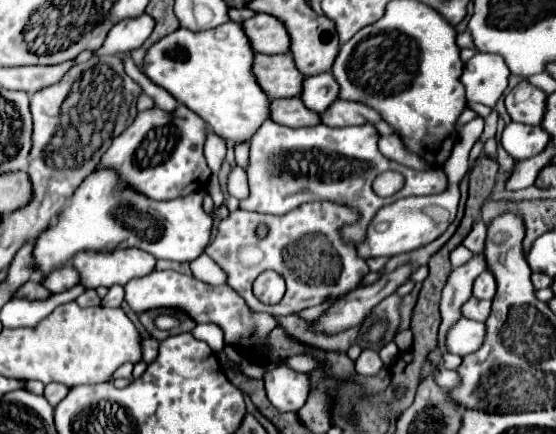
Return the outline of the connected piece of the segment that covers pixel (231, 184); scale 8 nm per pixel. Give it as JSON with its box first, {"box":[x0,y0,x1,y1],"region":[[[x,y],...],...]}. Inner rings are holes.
{"box":[226,164,248,200],"region":[[[234,164],[230,174],[228,174],[228,180],[226,180],[226,190],[230,196],[236,196],[238,200],[242,198],[248,198],[248,182],[246,182],[246,172]]]}

